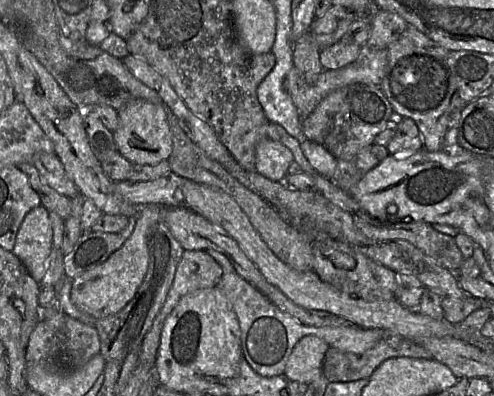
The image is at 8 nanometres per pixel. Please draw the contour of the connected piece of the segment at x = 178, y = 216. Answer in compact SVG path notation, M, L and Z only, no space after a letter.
M164 207L161 221L166 224L174 238L180 243L184 250L208 250L214 249L229 259L238 275L259 290L270 302L277 306L283 313L290 315L304 325L323 326L347 326L352 325L345 318L330 314L325 311L310 310L296 305L276 286L269 283L256 265L245 255L237 242L220 227L214 225L201 215L186 209L176 207Z

